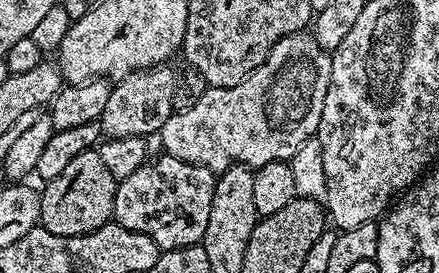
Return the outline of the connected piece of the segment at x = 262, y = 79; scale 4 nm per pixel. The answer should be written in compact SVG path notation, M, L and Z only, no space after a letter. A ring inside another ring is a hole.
M302 30L291 34L287 38L283 38L271 50L271 54L267 54L267 58L256 70L247 78L243 78L243 82L239 82L230 88L210 88L206 87L203 98L199 98L199 102L195 102L195 106L191 106L191 110L183 110L182 112L173 112L167 118L167 122L163 122L159 139L163 147L164 155L174 156L183 162L191 162L198 164L204 168L210 168L215 174L220 174L228 170L232 164L243 164L246 168L254 170L267 166L267 162L275 162L276 160L284 160L286 162L293 159L293 155L299 150L299 146L303 146L303 142L314 139L319 126L319 118L323 118L323 98L327 98L327 86L331 82L331 62L332 55L323 46L319 46L319 42L308 31Z

